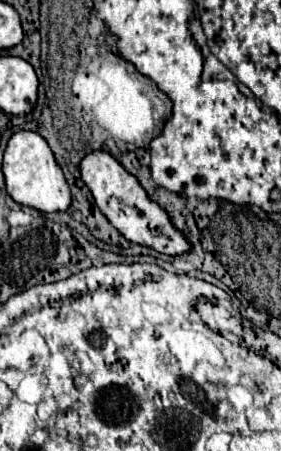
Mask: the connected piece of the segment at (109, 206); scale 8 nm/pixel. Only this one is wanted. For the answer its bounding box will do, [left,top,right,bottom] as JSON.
[81,152,191,256]

